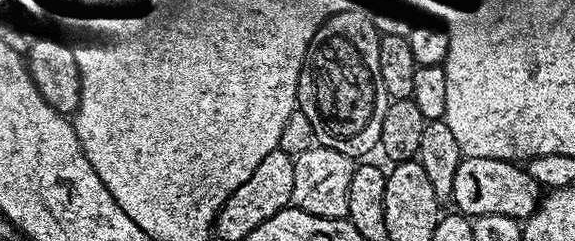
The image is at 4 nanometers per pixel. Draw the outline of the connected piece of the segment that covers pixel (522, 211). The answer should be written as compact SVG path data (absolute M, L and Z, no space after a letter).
M461 157L458 172L454 172L451 205L469 219L478 216L508 216L527 220L540 207L542 187L530 176L527 169L517 163L489 158Z

